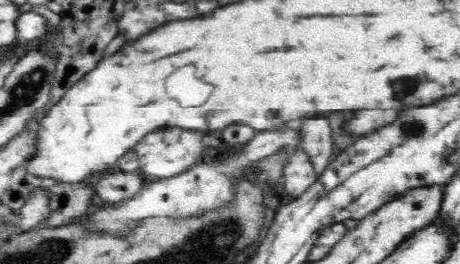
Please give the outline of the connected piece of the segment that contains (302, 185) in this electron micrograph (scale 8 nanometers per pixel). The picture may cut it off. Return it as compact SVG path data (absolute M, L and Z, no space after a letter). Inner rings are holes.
M300 147L295 149L284 163L283 175L286 192L290 196L294 195L294 199L302 196L319 176L310 154Z

